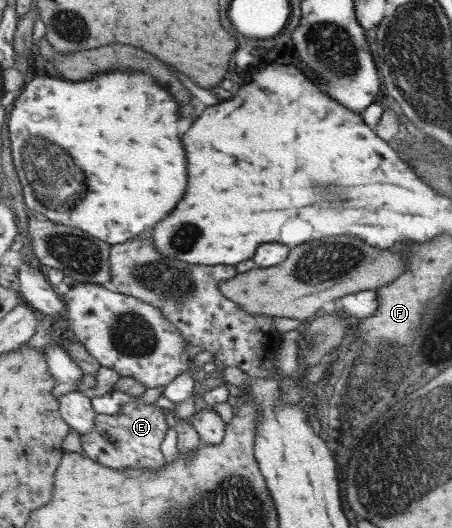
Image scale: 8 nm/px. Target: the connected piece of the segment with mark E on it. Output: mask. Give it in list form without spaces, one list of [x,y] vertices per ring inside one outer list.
[[[137,402],[122,404],[112,416],[98,415],[95,430],[89,435],[82,436],[83,454],[120,471],[127,469],[158,471],[166,465],[165,456],[161,452],[161,444],[169,429],[166,415],[167,412],[155,404],[145,406]]]

